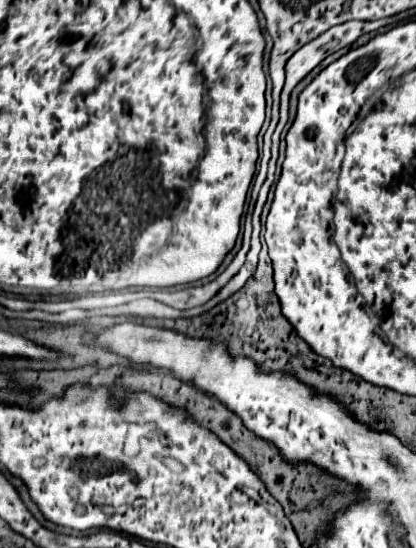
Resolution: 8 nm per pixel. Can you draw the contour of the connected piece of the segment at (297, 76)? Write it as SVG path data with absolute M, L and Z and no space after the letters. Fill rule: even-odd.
M376 19L376 21L348 21L342 25L336 25L322 33L320 37L306 43L300 51L296 51L288 65L286 65L286 85L282 89L282 101L280 101L280 117L288 117L288 97L290 91L328 55L336 53L342 47L352 45L360 35L370 33L374 29L380 29L384 25L390 25L392 19Z

